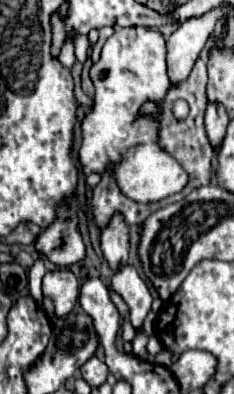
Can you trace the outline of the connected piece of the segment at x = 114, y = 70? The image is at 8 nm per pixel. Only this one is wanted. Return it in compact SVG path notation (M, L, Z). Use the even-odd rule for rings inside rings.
M116 27L112 37L108 37L102 47L100 61L92 65L90 77L96 89L96 97L94 97L92 111L82 121L82 147L78 151L84 173L86 175L92 171L104 173L106 165L110 161L116 161L118 167L114 173L122 193L138 203L156 203L166 199L168 195L180 193L188 183L188 173L180 167L180 163L174 157L170 157L158 147L156 139L158 139L159 122L139 116L140 105L144 101L150 101L150 99L162 101L170 87L170 81L166 75L166 39L162 37L162 33L148 31L144 27L128 27L128 29Z

